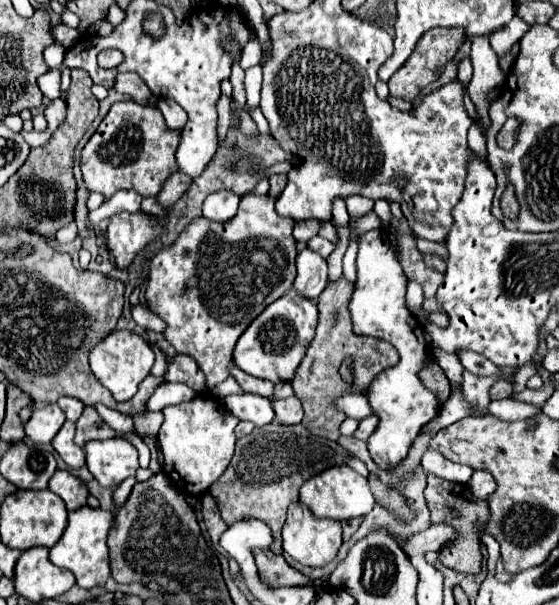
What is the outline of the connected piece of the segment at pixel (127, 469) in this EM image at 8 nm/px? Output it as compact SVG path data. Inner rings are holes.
M127 439L89 441L85 445L87 467L101 487L117 487L139 469L139 451Z

